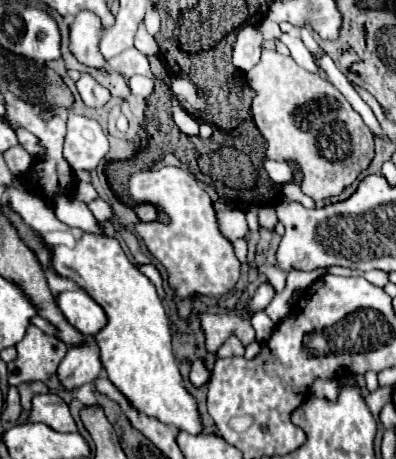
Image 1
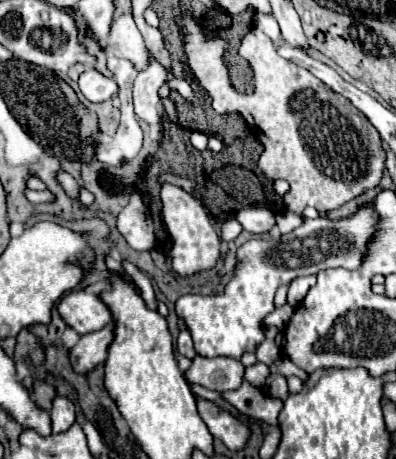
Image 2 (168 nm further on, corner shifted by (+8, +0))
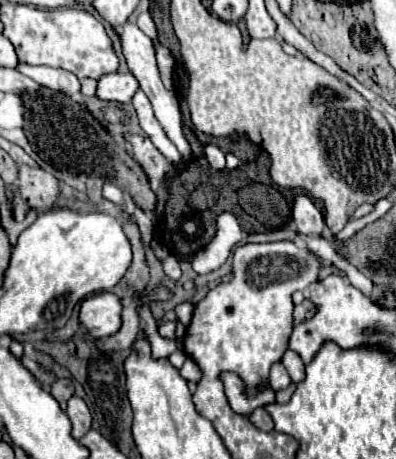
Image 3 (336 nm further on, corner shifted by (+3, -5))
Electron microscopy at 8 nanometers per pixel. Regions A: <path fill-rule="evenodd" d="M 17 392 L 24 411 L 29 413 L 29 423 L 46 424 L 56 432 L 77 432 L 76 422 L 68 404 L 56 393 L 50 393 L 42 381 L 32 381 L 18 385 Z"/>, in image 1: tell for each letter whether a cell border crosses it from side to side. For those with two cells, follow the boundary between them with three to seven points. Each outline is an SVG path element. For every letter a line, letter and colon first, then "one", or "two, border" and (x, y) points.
A: two, border (49, 392), (38, 393), (31, 400), (32, 406), (29, 413)

